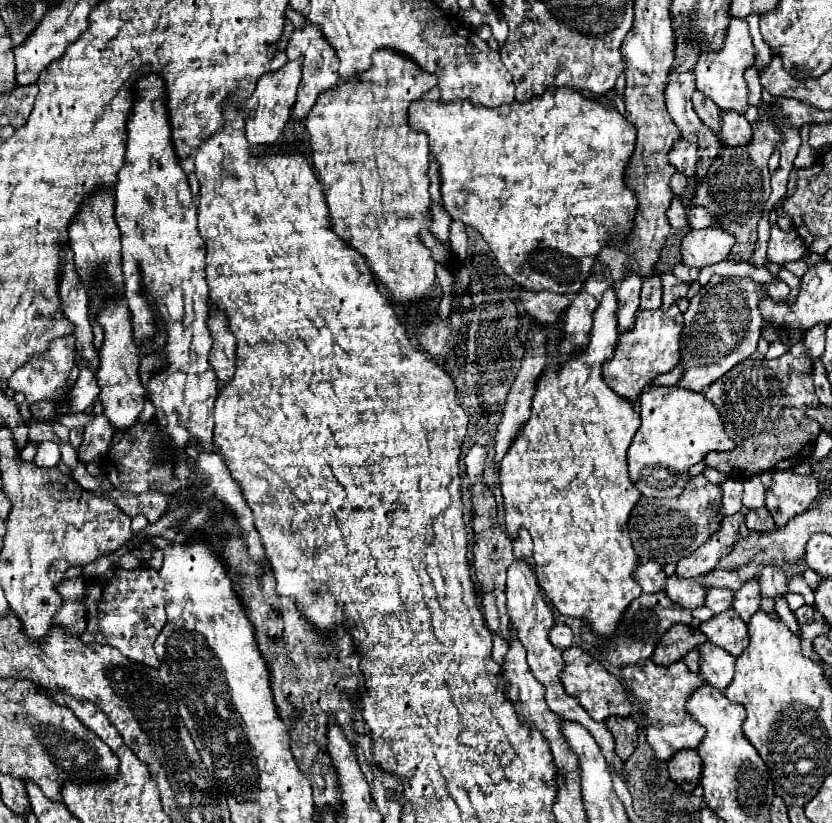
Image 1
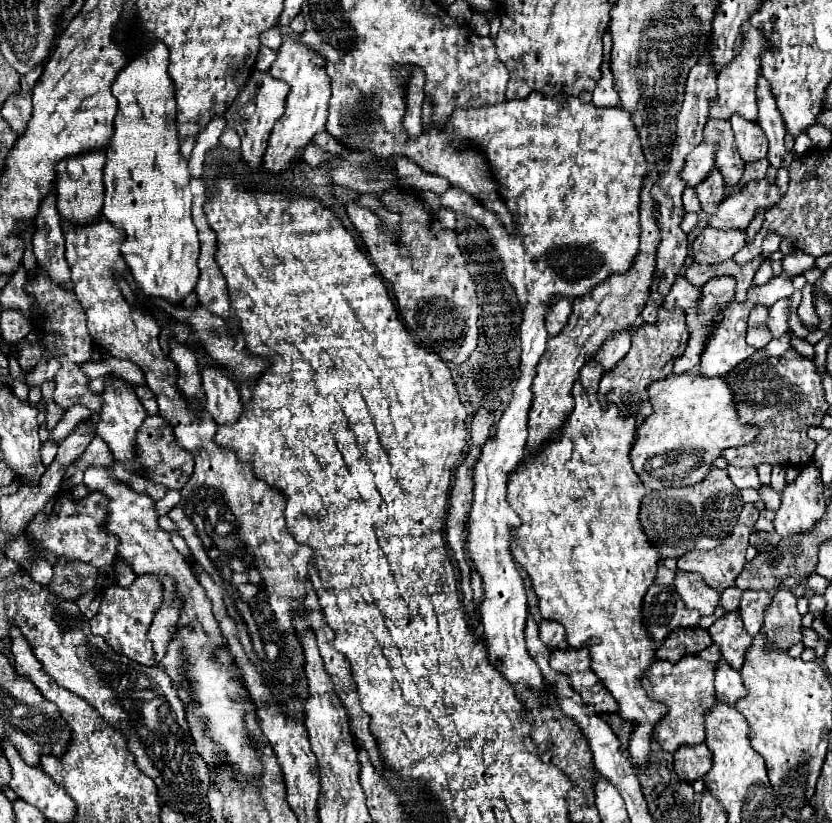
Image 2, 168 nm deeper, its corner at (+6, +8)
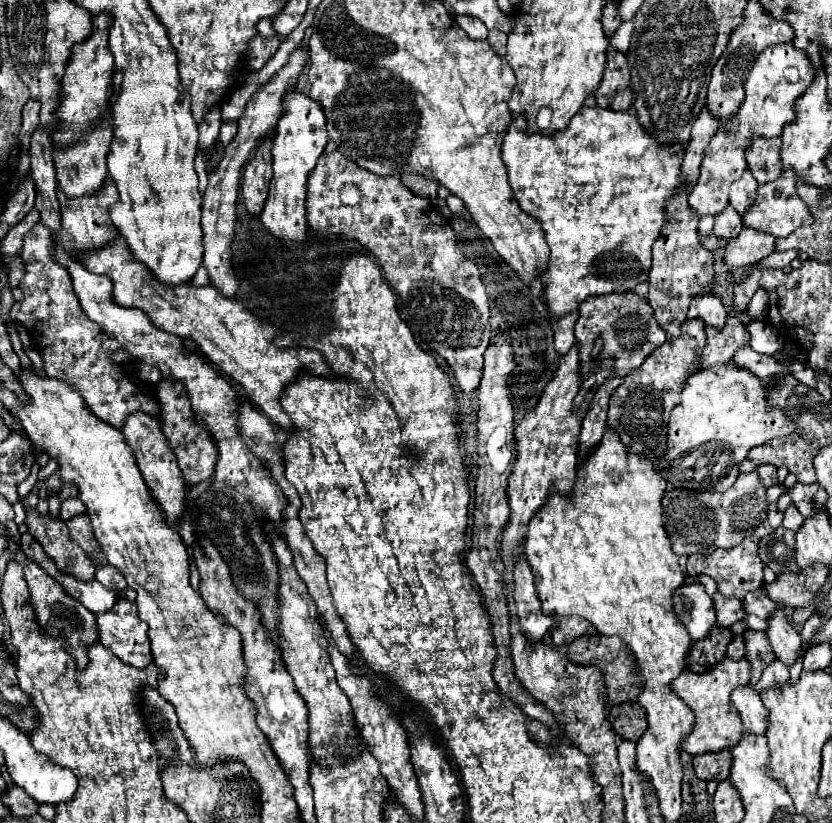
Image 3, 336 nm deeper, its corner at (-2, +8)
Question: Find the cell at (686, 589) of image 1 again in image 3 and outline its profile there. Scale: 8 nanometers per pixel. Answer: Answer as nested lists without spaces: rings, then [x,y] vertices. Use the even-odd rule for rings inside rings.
[[[719,591],[715,593],[715,611],[717,611],[717,623],[721,627],[731,627],[735,621],[743,621],[745,619],[745,609],[743,603],[739,599],[727,599],[723,597]]]

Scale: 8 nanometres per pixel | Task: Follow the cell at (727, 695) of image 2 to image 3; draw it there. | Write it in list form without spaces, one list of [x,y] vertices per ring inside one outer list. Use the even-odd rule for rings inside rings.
[[[739,687],[733,693],[733,705],[739,709],[747,733],[765,735],[765,729],[769,727],[769,721],[765,717],[767,709],[763,707],[763,701],[753,687]]]

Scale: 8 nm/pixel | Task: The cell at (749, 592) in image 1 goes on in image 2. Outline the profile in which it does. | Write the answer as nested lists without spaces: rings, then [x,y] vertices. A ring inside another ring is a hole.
[[[753,589],[743,591],[739,613],[749,635],[759,633],[759,629],[763,627],[763,611],[771,603],[771,595],[773,593],[769,591],[753,591]]]

